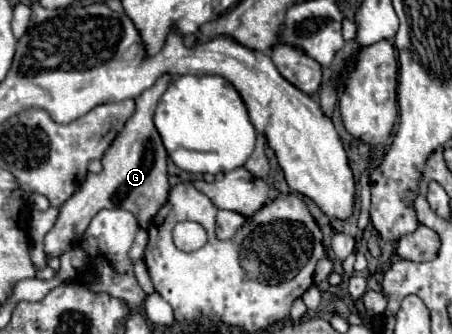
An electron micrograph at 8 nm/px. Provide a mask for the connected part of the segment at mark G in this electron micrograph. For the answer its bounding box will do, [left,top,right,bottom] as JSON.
[45,74,173,256]

